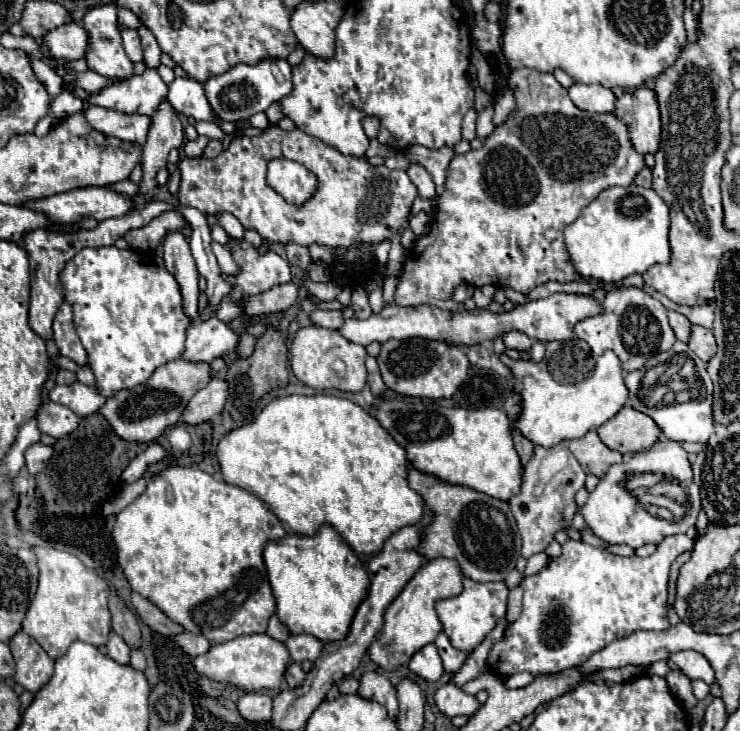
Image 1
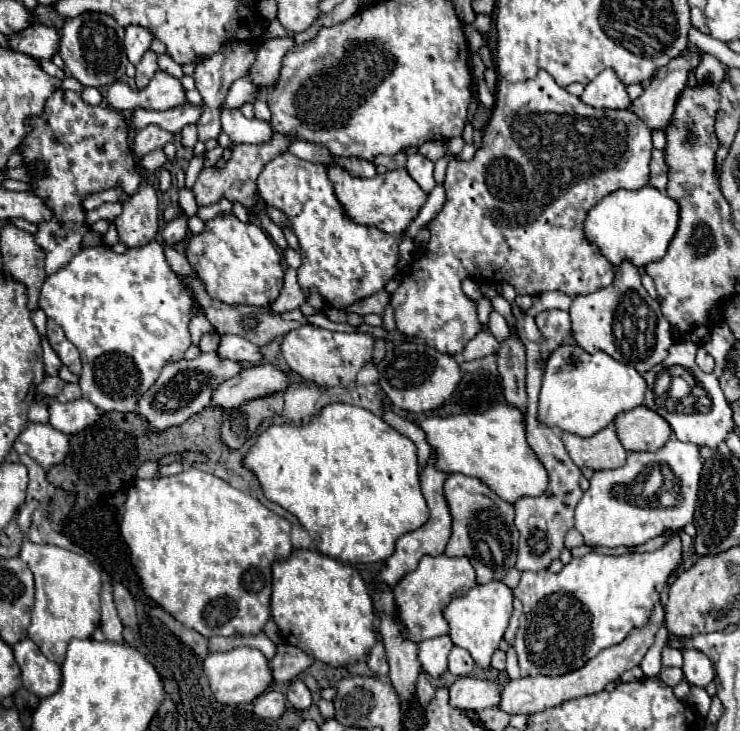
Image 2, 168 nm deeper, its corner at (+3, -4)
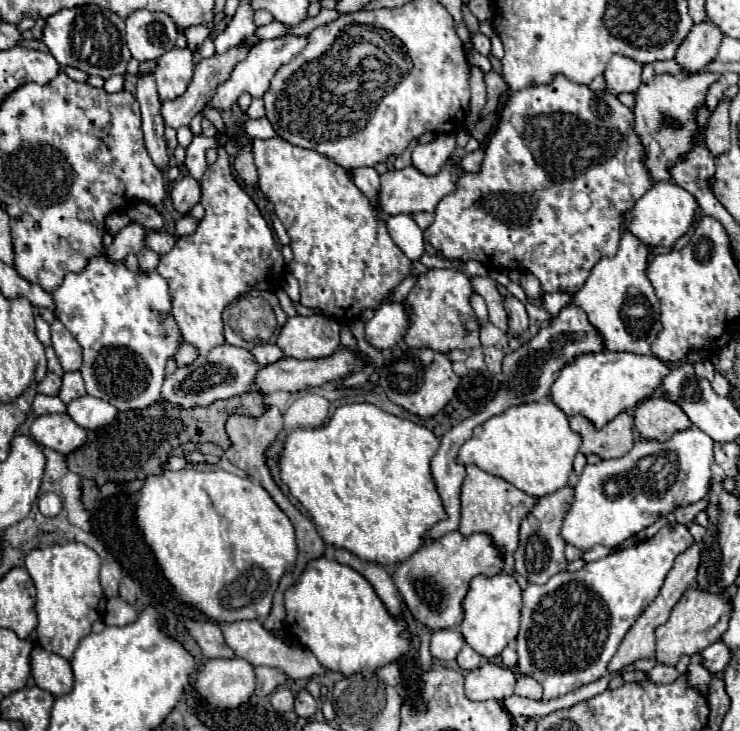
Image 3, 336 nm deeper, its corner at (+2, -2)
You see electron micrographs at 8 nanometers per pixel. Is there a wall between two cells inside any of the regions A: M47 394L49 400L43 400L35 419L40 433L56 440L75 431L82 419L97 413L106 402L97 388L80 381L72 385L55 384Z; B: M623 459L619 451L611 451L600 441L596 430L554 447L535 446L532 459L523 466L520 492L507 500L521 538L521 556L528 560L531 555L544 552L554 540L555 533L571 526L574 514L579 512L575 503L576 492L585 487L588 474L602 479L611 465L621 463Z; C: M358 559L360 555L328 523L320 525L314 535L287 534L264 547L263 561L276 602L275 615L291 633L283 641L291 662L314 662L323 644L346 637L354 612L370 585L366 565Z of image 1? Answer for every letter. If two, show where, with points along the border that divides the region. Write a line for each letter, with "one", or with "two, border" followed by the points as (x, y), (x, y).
A: two, border (49, 400), (67, 406), (82, 418)
B: two, border (567, 442), (567, 448), (586, 475)
C: two, border (291, 634), (306, 632), (315, 636), (322, 644)

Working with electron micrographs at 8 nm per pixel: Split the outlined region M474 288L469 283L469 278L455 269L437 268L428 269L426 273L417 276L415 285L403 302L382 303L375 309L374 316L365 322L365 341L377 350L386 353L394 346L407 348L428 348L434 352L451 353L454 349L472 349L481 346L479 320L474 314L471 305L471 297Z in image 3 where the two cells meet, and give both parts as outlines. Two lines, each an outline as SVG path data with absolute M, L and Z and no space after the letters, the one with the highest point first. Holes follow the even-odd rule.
M429 268L426 273L418 275L415 285L403 301L408 312L408 325L403 333L404 347L428 348L447 354L454 349L479 348L481 326L471 305L474 293L469 278L455 269Z
M403 302L382 303L375 309L372 319L365 322L365 341L386 353L394 346L404 346L403 333L407 325L408 312Z

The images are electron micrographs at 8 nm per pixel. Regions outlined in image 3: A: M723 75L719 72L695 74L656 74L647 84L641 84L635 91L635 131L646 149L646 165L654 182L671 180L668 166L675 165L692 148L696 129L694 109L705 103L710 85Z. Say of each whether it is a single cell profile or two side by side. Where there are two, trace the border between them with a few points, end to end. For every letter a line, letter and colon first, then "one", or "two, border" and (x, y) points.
A: one

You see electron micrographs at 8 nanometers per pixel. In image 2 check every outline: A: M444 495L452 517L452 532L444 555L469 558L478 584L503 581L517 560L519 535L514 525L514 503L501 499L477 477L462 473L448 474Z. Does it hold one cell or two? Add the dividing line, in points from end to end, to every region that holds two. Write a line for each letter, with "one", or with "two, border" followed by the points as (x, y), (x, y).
A: one

